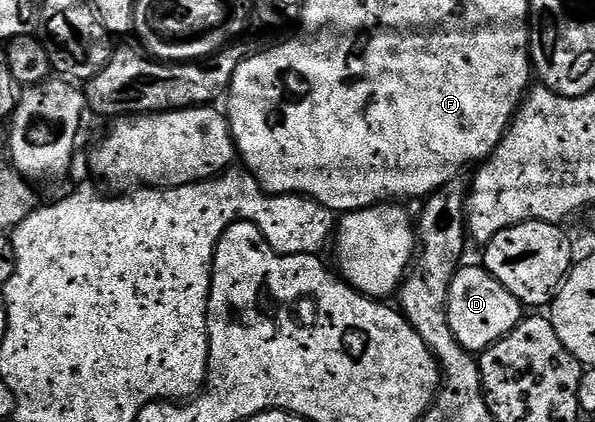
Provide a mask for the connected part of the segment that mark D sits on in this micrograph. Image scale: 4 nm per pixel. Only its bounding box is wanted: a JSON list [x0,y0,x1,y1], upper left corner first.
[445,264,523,355]

